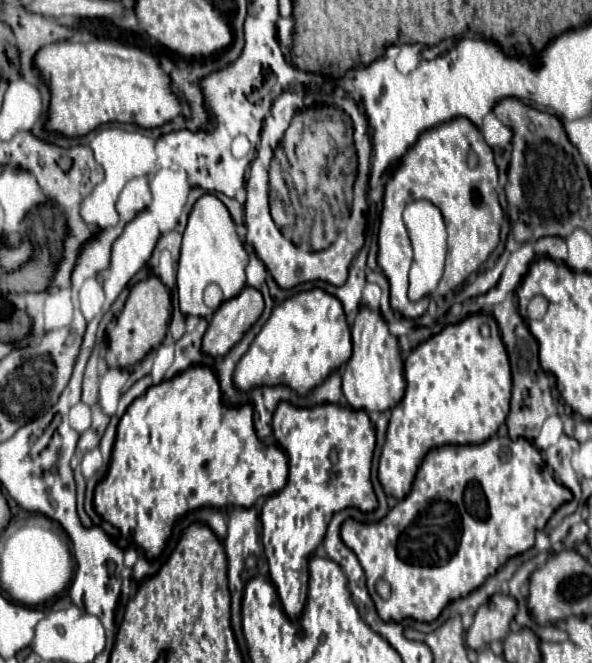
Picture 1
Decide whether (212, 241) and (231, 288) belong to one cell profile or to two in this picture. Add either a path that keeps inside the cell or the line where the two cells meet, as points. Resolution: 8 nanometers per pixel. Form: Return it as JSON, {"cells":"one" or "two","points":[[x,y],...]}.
{"cells":"one","points":[[215,259]]}

